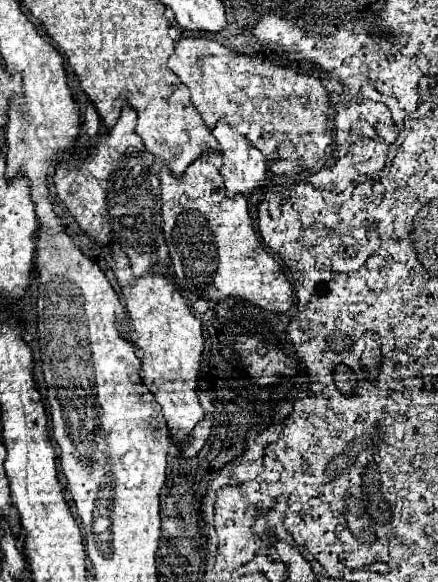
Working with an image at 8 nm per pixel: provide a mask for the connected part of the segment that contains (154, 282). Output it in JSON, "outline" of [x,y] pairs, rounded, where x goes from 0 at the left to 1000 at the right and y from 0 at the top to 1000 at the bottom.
{"outline":[[[253,423],[249,433],[258,443],[258,471],[281,502],[290,533],[276,557],[326,622],[326,656],[368,694],[390,749],[427,756],[441,732],[463,718],[463,701],[450,687],[450,643],[463,605],[459,553],[432,536],[418,509],[372,471],[331,467],[326,474],[308,474],[290,436],[272,423]]]}

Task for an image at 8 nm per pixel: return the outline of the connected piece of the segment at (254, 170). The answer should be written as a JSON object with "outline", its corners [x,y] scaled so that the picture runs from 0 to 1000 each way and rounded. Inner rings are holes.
{"outline":[[[505,206],[482,227],[505,251],[505,302],[518,337],[568,333],[573,326],[582,326],[610,296],[600,261],[573,254],[573,247],[564,247],[564,237],[546,234],[514,206]]]}

